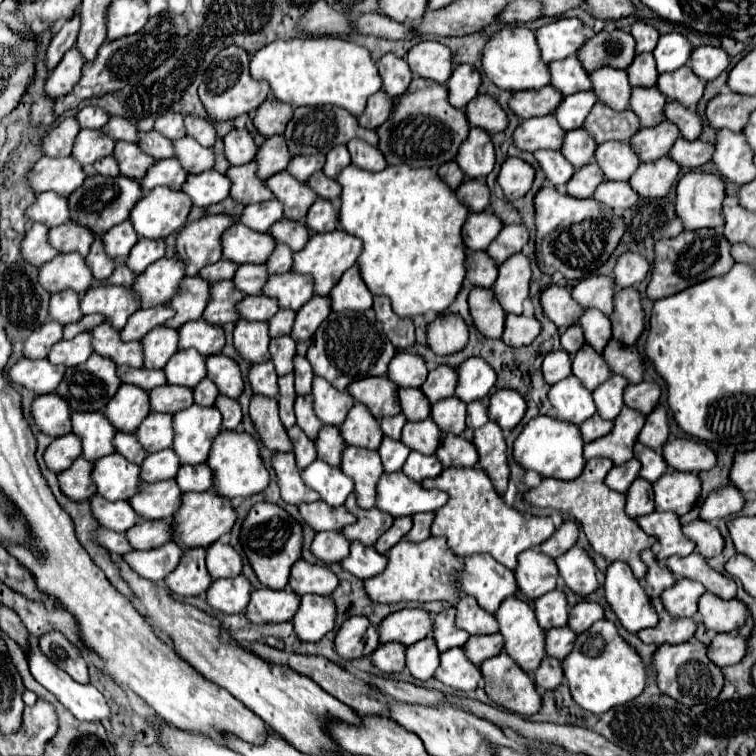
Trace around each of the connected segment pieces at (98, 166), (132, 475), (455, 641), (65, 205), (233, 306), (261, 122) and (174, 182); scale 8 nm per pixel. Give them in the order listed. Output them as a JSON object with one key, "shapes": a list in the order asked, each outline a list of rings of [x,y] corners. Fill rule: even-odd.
{"shapes":[[[[113,156],[97,160],[97,162],[93,164],[93,168],[97,170],[97,174],[103,174],[103,176],[119,176],[119,174],[121,174],[121,172],[119,172],[119,166],[117,166],[117,162],[115,162]]],[[[115,452],[95,462],[93,482],[97,486],[97,494],[103,498],[129,500],[133,494],[141,492],[141,468]]],[[[447,608],[433,616],[433,624],[435,624],[433,638],[441,652],[455,646],[465,646],[465,642],[469,640],[469,634],[455,626],[455,614],[457,614],[455,608]]],[[[43,192],[43,194],[37,196],[35,204],[29,206],[27,218],[31,222],[45,222],[49,228],[59,226],[59,224],[65,224],[69,220],[69,200],[65,196],[61,196],[61,194],[57,194],[57,192]]],[[[221,280],[215,282],[211,286],[211,300],[205,308],[203,318],[209,324],[227,324],[227,322],[237,322],[239,320],[239,312],[237,312],[237,304],[243,300],[243,292],[235,288],[235,284],[231,280]]],[[[269,98],[265,100],[255,114],[255,126],[261,134],[265,136],[275,136],[275,134],[283,134],[287,122],[293,118],[293,106],[289,106],[287,102],[281,102],[277,98]]],[[[177,158],[159,160],[159,162],[155,162],[153,170],[149,170],[149,174],[143,178],[141,188],[143,188],[143,192],[153,190],[155,186],[169,186],[173,190],[181,190],[187,176],[189,176],[189,172],[181,166],[181,162]]]]}

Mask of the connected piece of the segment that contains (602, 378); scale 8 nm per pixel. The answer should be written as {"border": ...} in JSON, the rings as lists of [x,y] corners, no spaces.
{"border":[[[587,344],[573,358],[573,374],[589,390],[595,390],[597,386],[601,386],[603,382],[607,382],[613,376],[613,372],[605,364],[605,358]]]}

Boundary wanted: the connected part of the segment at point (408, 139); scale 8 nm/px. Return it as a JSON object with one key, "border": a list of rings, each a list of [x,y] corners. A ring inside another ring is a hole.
{"border":[[[413,78],[409,90],[397,98],[395,110],[385,124],[377,128],[379,150],[383,152],[387,164],[407,164],[413,168],[433,168],[453,160],[459,152],[459,146],[469,136],[469,122],[461,108],[449,104],[449,92],[443,84]]]}

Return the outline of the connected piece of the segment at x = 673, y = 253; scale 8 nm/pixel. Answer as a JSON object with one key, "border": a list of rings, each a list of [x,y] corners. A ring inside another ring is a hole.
{"border":[[[713,228],[683,232],[677,238],[665,238],[655,244],[655,262],[651,282],[647,286],[647,296],[651,300],[659,300],[671,294],[677,294],[689,286],[705,282],[713,276],[721,276],[735,264],[731,256],[729,240]]]}

